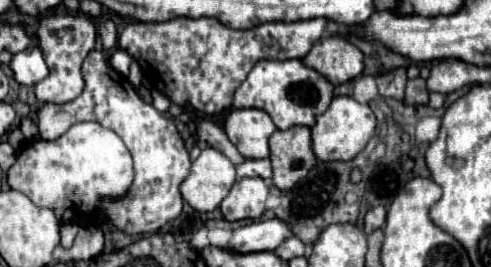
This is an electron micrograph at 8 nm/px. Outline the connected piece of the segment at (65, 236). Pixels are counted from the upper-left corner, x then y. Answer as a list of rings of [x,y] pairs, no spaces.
[[[64,223],[60,227],[60,235],[62,235],[62,247],[64,249],[70,249],[74,239],[76,239],[76,233],[78,233],[78,225],[76,223]]]

